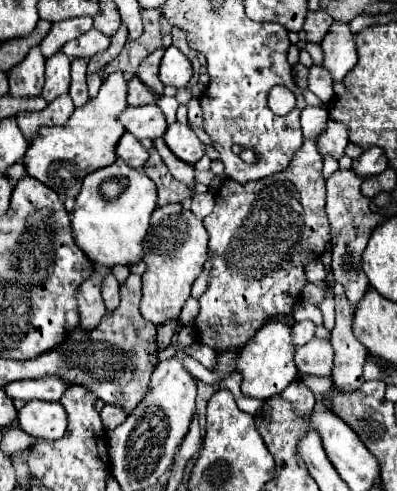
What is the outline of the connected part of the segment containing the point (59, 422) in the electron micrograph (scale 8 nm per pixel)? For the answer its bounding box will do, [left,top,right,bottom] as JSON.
[18,402,66,440]

